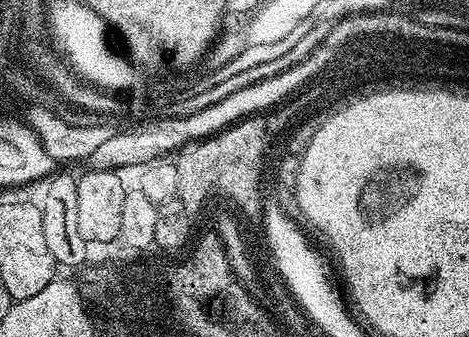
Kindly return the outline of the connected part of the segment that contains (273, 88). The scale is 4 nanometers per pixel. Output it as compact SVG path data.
M361 17L346 18L342 23L336 24L336 28L333 28L331 34L326 37L326 41L300 64L296 64L276 76L268 76L248 88L240 88L240 92L232 92L232 96L224 96L224 100L220 100L216 104L203 105L202 110L196 112L195 115L156 118L143 121L140 124L143 126L134 126L131 130L119 129L112 136L112 140L105 141L104 144L100 144L100 148L96 148L96 152L92 152L92 156L88 159L89 165L96 170L121 171L122 166L137 168L153 158L173 155L181 150L187 142L197 142L203 138L209 138L211 134L227 129L251 115L259 115L265 111L273 110L275 106L287 101L292 92L303 89L309 78L311 80L317 79L322 71L327 69L328 63L335 57L339 48L349 47L350 41L358 40L359 29L363 24Z

